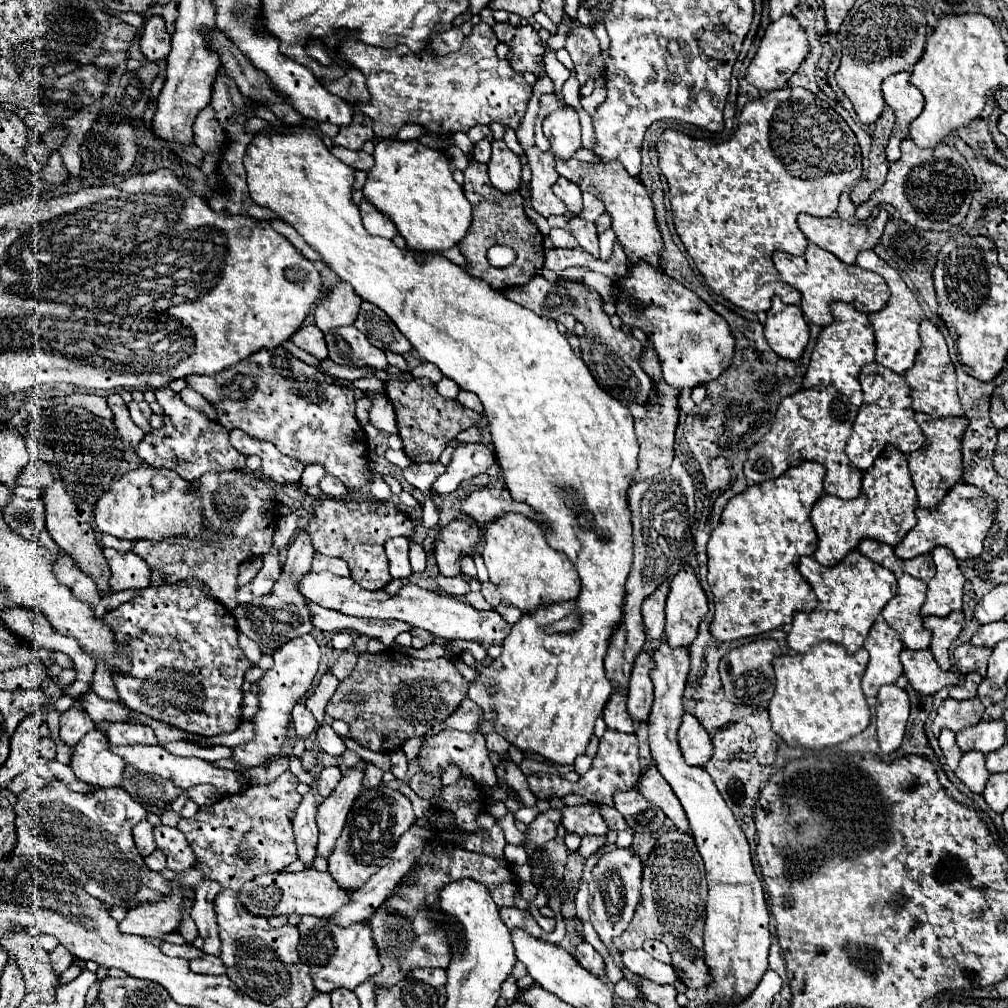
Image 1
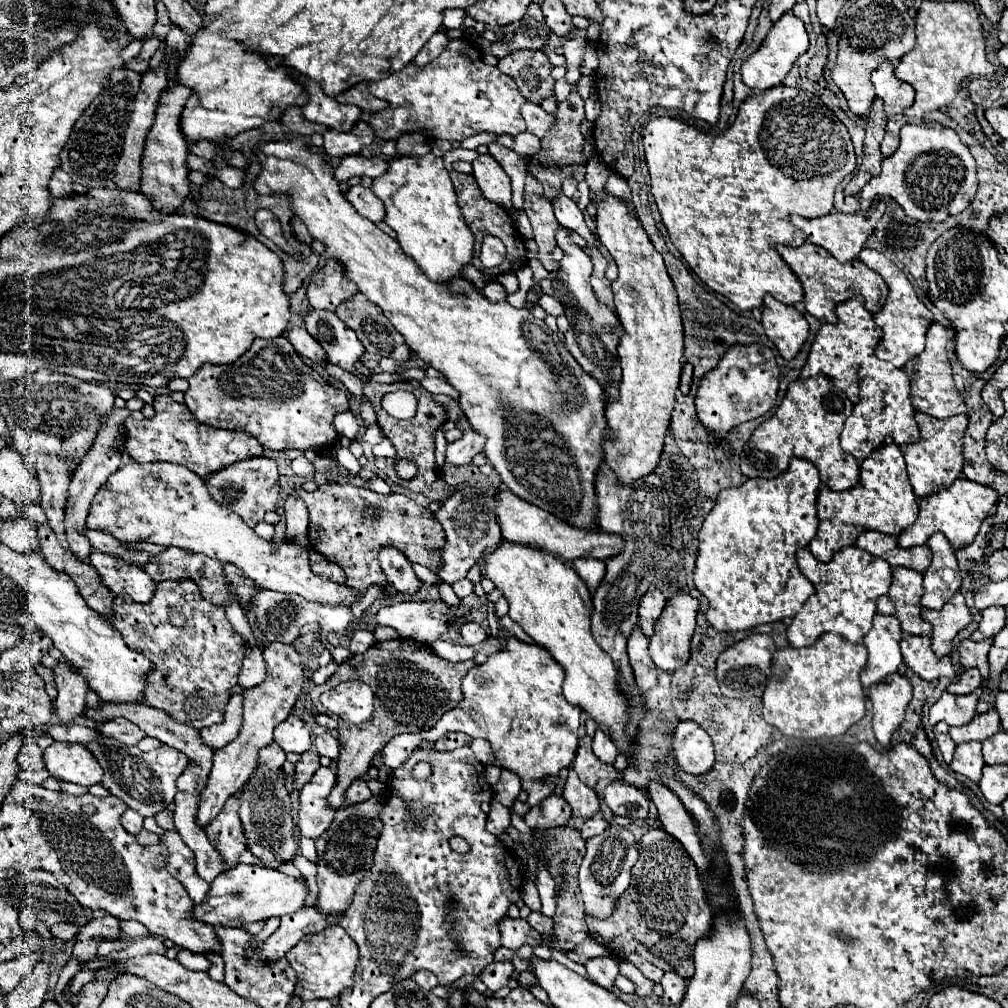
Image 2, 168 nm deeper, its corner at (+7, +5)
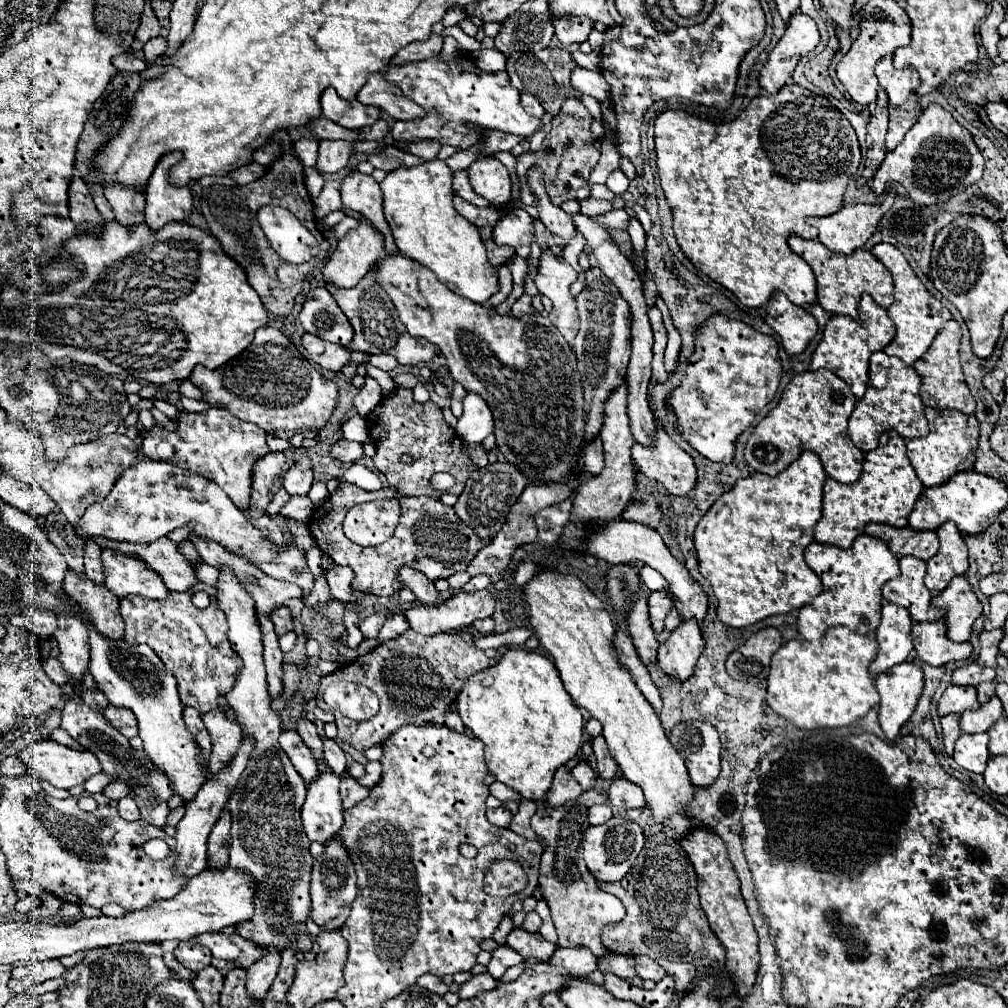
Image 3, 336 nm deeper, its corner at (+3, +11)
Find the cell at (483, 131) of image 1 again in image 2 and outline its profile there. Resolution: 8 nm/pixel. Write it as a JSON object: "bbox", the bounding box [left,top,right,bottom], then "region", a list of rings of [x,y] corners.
{"bbox":[488,143,526,211],"region":[[[498,143],[488,145],[490,155],[502,165],[502,169],[508,173],[512,179],[512,205],[514,209],[522,211],[524,209],[524,181],[526,181],[526,163],[522,157],[518,157],[512,149],[502,147]]]}

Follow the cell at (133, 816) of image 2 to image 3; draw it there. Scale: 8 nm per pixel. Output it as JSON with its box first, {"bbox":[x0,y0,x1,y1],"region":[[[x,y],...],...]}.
{"bbox":[118,797,140,821],"region":[[[130,797],[120,799],[118,811],[120,811],[120,817],[126,819],[126,821],[138,821],[138,819],[140,819],[140,811],[138,811],[134,799],[130,799]]]}

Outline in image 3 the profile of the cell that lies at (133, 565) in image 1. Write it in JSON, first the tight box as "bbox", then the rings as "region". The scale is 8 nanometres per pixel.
{"bbox":[102,549,168,599],"region":[[[102,549],[104,585],[118,597],[140,595],[148,599],[166,599],[168,589],[158,573],[144,567],[142,561],[118,551]]]}

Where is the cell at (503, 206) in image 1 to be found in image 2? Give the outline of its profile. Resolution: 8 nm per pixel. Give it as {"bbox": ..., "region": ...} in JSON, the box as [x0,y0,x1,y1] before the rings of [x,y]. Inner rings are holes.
{"bbox":[450,171,528,277],"region":[[[450,171],[450,179],[452,179],[452,183],[454,183],[454,191],[456,191],[458,207],[460,207],[462,215],[464,215],[464,219],[466,219],[466,225],[470,227],[470,231],[472,231],[472,233],[474,233],[474,237],[476,237],[474,267],[476,267],[476,269],[480,269],[484,275],[490,275],[490,277],[494,277],[494,275],[500,275],[500,273],[518,271],[522,265],[526,265],[526,261],[528,261],[528,259],[526,259],[524,241],[522,241],[522,239],[516,235],[516,229],[514,229],[514,223],[512,223],[510,215],[508,215],[508,213],[506,213],[506,211],[504,211],[500,205],[494,205],[492,201],[486,201],[486,197],[480,193],[480,189],[478,189],[478,185],[476,185],[476,181],[474,181],[474,177],[472,177],[472,175],[464,175],[464,173]],[[486,235],[496,235],[496,237],[500,237],[500,239],[504,241],[506,249],[508,249],[508,255],[506,255],[504,263],[502,263],[502,265],[498,265],[498,267],[494,267],[494,269],[488,269],[488,267],[484,267],[484,265],[480,263],[480,259],[478,259],[480,245],[482,245],[482,239],[484,239]]]}

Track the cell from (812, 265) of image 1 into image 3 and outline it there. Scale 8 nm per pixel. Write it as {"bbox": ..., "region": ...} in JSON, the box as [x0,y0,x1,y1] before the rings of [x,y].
{"bbox":[788,235,894,317],"region":[[[792,235],[788,239],[790,249],[800,255],[814,271],[816,275],[816,289],[818,289],[818,303],[822,305],[824,311],[832,313],[832,315],[848,315],[848,317],[856,317],[858,315],[858,303],[862,293],[870,293],[872,299],[888,309],[894,303],[894,283],[892,283],[892,275],[890,271],[874,259],[874,255],[866,249],[856,249],[850,255],[840,255],[830,251],[828,247],[824,247],[820,241],[806,241],[802,237]]]}

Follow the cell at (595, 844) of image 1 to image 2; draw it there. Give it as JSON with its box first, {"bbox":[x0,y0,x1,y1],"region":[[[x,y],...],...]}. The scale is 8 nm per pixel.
{"bbox":[582,813,608,839],"region":[[[596,813],[594,817],[590,817],[590,819],[584,821],[584,825],[582,825],[582,837],[584,839],[590,839],[594,835],[600,835],[606,827],[608,827],[608,821],[604,819],[604,815],[602,813]]]}

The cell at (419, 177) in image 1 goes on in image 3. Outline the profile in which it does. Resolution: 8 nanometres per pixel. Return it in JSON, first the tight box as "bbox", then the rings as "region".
{"bbox":[380,159,498,303],"region":[[[442,159],[418,167],[394,169],[380,183],[384,193],[384,215],[402,255],[432,269],[440,283],[460,297],[486,303],[498,291],[498,271],[486,259],[486,247],[476,231],[454,207],[452,169]]]}

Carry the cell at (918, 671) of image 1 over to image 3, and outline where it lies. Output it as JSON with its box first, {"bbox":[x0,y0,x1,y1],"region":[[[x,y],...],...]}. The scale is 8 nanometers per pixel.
{"bbox":[912,619,972,667],"region":[[[944,619],[936,623],[914,623],[912,641],[918,659],[934,667],[942,667],[948,661],[964,661],[972,655],[970,643],[954,643],[946,639]]]}

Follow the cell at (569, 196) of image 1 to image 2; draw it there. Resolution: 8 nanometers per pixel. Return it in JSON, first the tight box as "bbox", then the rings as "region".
{"bbox":[554,193,598,249],"region":[[[564,193],[560,195],[560,201],[556,201],[556,205],[554,205],[554,215],[556,215],[556,219],[558,219],[558,223],[560,223],[562,227],[566,227],[566,229],[570,229],[570,231],[576,231],[590,247],[598,249],[598,241],[596,241],[594,233],[588,229],[584,217],[582,217],[582,211],[580,211],[578,205],[576,205],[572,199],[568,199]]]}

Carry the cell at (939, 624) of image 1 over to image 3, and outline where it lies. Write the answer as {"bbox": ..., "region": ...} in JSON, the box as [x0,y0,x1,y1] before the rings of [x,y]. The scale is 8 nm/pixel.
{"bbox":[932,577,982,643],"region":[[[966,577],[952,579],[942,593],[932,597],[932,607],[946,611],[946,635],[956,643],[968,641],[972,623],[982,613],[982,605],[970,589]]]}

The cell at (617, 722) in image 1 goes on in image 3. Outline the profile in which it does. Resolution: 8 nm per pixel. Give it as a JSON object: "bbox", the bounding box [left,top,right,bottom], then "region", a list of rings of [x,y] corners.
{"bbox":[592,735,618,779],"region":[[[600,735],[600,737],[594,737],[594,739],[592,739],[592,747],[594,747],[596,763],[598,763],[598,775],[600,775],[602,779],[614,777],[614,775],[618,773],[618,763],[616,763],[616,759],[612,757],[612,753],[610,753],[604,737],[602,737],[602,735]]]}

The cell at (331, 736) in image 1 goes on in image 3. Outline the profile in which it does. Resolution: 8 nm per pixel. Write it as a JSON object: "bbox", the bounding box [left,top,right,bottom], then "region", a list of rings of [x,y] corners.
{"bbox":[324,737,346,775],"region":[[[324,737],[324,759],[326,759],[328,767],[330,767],[334,773],[344,775],[344,771],[346,771],[346,755],[344,755],[342,747],[340,747],[334,739]]]}

